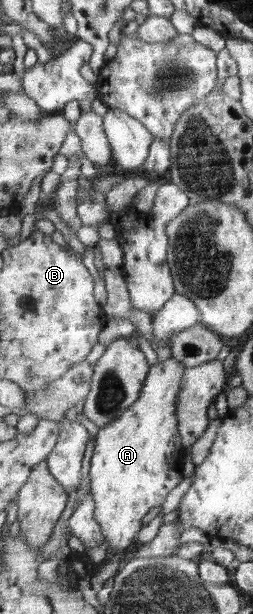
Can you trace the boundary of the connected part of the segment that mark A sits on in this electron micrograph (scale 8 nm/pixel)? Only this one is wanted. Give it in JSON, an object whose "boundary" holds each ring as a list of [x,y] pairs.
{"boundary":[[[174,356],[163,362],[154,363],[144,383],[140,398],[116,420],[99,429],[90,461],[89,476],[91,492],[95,498],[96,520],[105,534],[110,556],[119,556],[128,546],[134,544],[138,530],[143,526],[148,510],[163,506],[169,494],[182,482],[184,448],[179,418],[176,416],[176,403],[183,390],[183,378],[187,366]]]}

